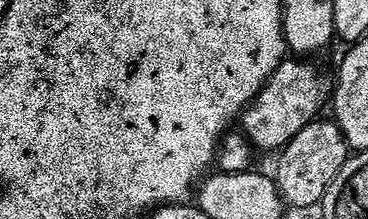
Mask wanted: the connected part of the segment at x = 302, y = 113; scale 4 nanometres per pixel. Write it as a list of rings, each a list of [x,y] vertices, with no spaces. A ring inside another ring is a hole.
[[[287,60],[276,68],[276,72],[266,81],[266,87],[254,97],[254,101],[242,111],[240,115],[240,130],[250,140],[250,145],[255,151],[274,150],[281,151],[282,147],[287,146],[301,130],[308,128],[319,117],[322,109],[327,109],[328,103],[332,98],[332,82],[326,79],[326,74],[322,70],[317,70],[310,60]]]

